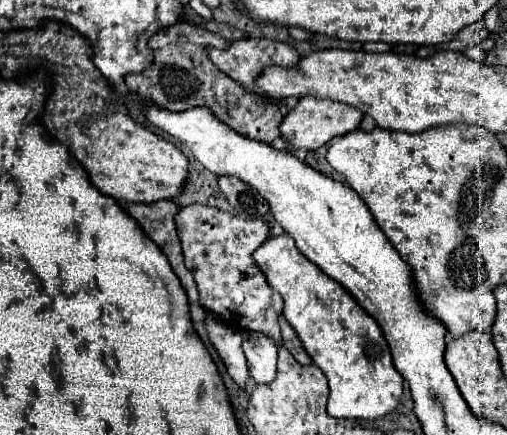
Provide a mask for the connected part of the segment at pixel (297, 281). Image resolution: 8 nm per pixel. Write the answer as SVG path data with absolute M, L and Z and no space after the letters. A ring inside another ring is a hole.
M287 233L269 237L253 253L253 259L267 277L269 287L283 297L283 317L329 381L327 413L345 419L377 419L391 413L403 395L403 377L393 365L379 323L349 291L305 259Z

